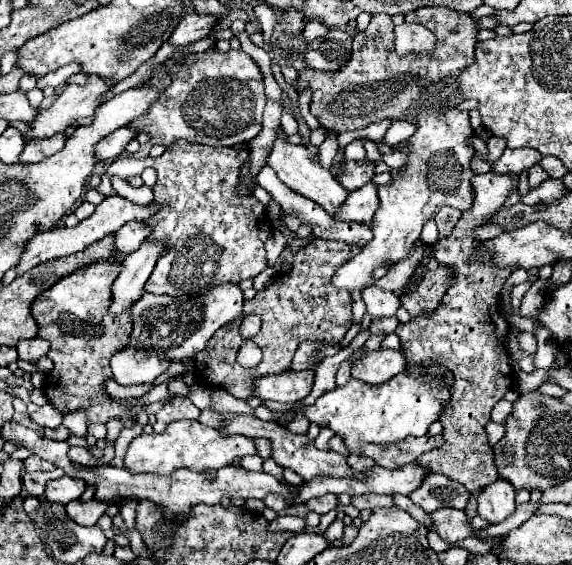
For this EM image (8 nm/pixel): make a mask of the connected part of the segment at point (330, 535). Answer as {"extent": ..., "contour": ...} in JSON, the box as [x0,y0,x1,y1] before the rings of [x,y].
{"extent":[325,519,345,541],"contour":[[[335,519],[335,521],[329,525],[329,529],[325,531],[325,537],[327,537],[329,541],[341,539],[341,537],[343,537],[343,529],[345,529],[345,523],[339,521],[339,519]]]}

